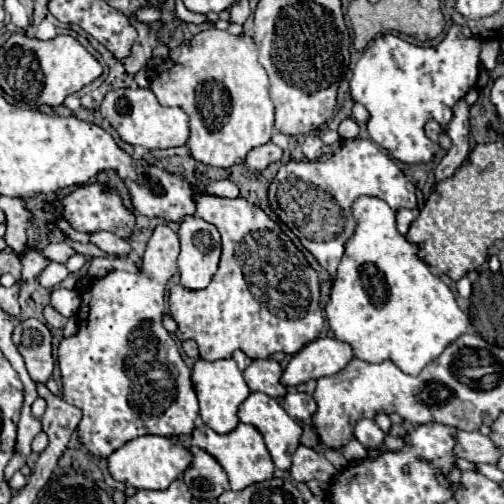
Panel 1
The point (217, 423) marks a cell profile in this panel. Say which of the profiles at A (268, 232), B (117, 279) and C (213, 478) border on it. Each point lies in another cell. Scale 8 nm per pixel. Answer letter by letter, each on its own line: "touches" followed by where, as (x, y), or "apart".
A: touches (214, 360)
B: touches (195, 392)
C: apart

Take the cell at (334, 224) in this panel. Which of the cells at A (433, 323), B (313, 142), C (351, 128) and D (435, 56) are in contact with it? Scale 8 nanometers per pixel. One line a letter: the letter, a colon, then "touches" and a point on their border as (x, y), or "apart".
A: touches (356, 225)
B: touches (313, 160)
C: touches (351, 138)
D: touches (383, 149)

